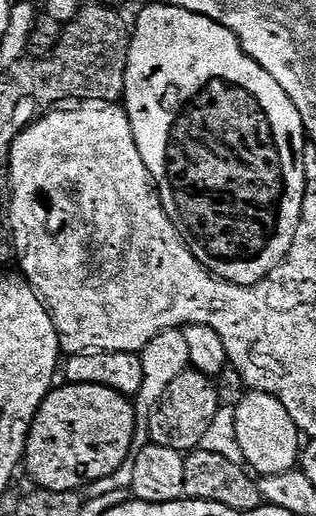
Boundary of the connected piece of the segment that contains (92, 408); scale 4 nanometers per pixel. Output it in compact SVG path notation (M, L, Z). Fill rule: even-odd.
M60 384L49 390L34 416L28 442L24 445L22 466L25 471L28 469L29 476L41 490L79 491L80 486L88 486L91 482L100 482L110 477L124 461L124 465L129 461L136 433L136 407L129 395L119 394L114 392L114 388L98 384Z

